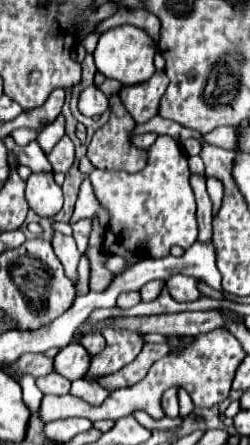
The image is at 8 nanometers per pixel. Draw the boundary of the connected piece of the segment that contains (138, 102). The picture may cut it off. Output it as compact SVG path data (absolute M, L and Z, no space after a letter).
M157 70L147 82L135 86L121 86L119 98L135 122L147 122L157 114L159 98L167 90L167 84L167 74L163 70Z

